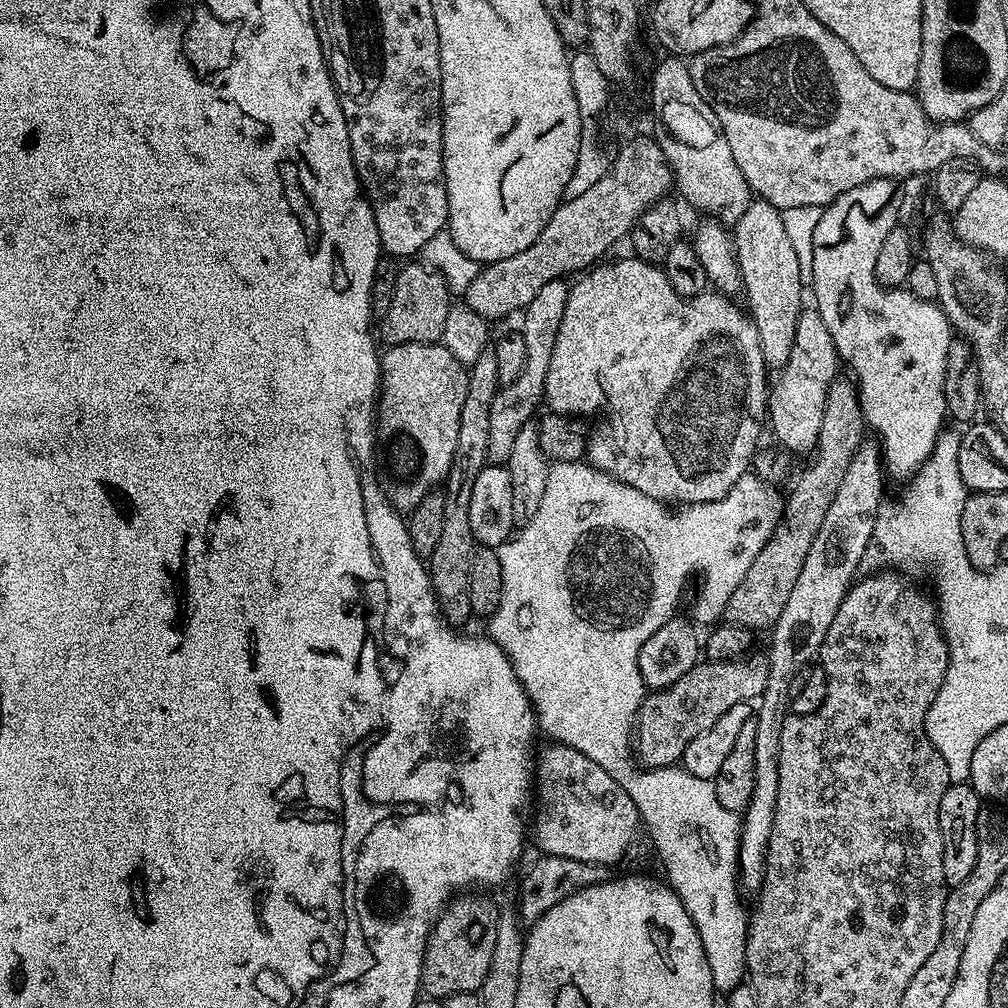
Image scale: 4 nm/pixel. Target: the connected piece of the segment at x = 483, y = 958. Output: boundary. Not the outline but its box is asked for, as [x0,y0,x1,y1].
[420,894,502,997]

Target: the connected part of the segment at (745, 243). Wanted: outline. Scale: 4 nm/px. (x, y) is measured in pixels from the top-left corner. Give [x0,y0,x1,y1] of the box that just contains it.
[734,199,806,366]

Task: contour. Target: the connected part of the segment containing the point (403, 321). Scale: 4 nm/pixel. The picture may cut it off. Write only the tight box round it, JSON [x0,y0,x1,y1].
[378,262,454,346]

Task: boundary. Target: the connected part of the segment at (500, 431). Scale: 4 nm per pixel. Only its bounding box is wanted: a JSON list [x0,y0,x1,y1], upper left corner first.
[488,279,570,464]

